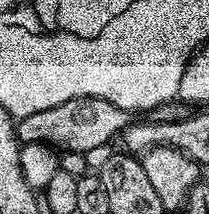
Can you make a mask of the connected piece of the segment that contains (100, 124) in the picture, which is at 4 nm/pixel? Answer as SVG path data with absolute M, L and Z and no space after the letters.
M78 97L68 99L65 103L57 103L57 107L46 108L45 111L33 112L20 118L16 122L16 133L23 145L41 142L64 154L91 153L94 149L109 144L114 137L116 140L132 121L132 114L128 110L117 107L117 103L109 103L109 99Z

